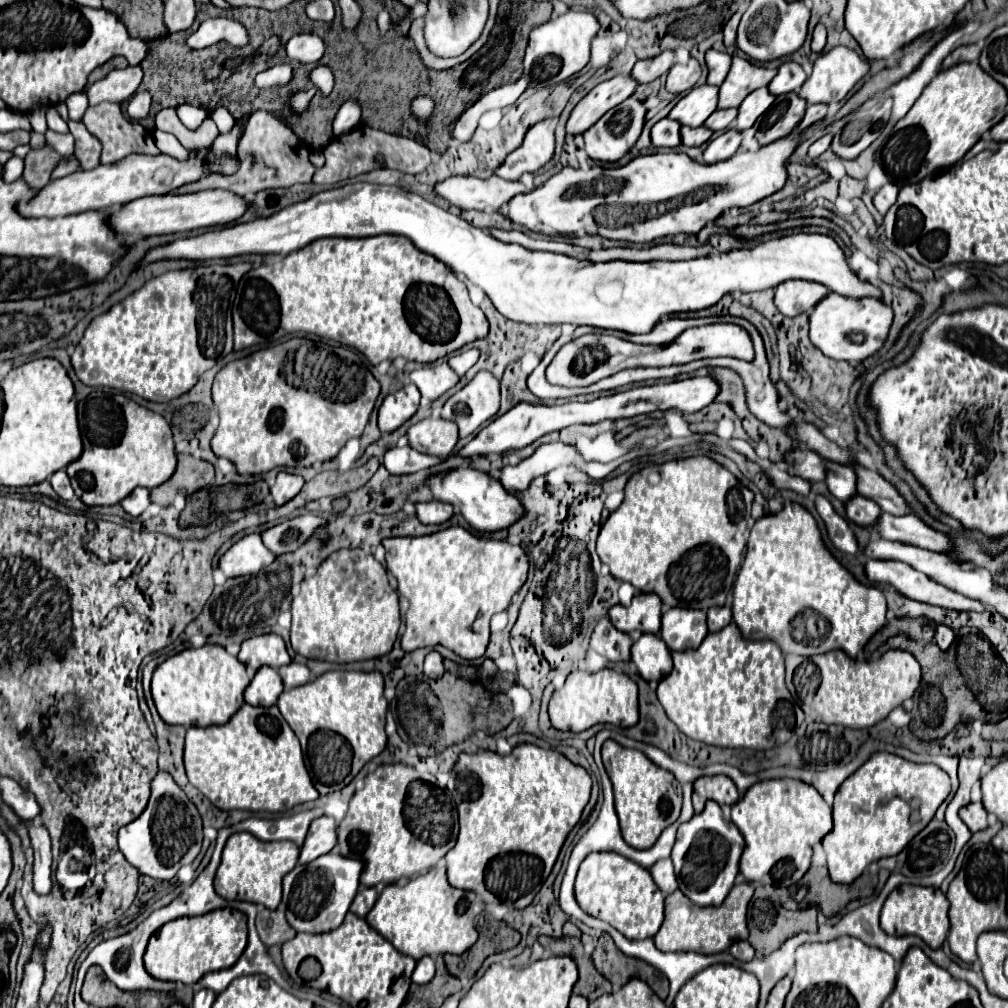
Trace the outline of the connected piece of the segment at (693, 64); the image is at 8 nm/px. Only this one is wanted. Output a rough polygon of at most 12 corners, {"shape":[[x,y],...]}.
{"shape":[[696,58],[668,72],[666,90],[688,92],[696,86],[702,66]]}

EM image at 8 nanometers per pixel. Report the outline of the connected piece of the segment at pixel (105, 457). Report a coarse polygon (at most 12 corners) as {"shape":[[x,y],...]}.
{"shape":[[124,394],[78,404],[68,464],[86,506],[114,506],[176,470],[170,424]]}

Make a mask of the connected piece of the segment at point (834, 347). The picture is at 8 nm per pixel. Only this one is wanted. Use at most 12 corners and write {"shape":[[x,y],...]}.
{"shape":[[830,292],[810,340],[858,364],[884,346],[892,308]]}

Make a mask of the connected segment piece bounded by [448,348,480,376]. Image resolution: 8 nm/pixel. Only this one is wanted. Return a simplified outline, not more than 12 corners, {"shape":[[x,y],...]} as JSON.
{"shape":[[472,348],[448,358],[448,364],[464,376],[480,358]]}

